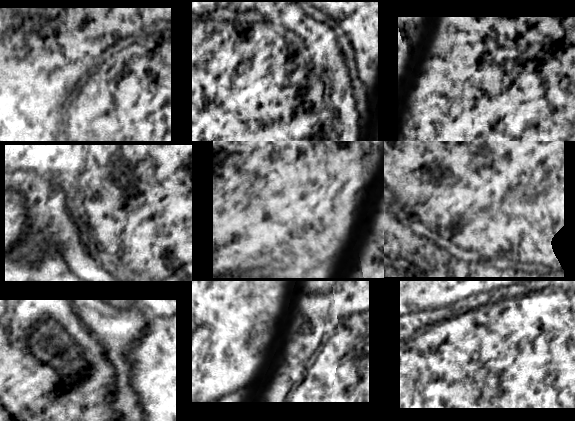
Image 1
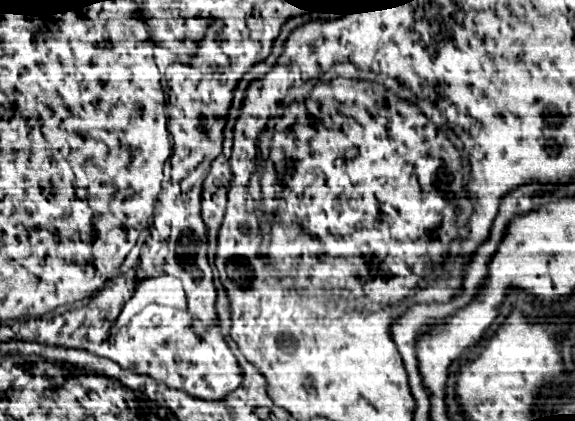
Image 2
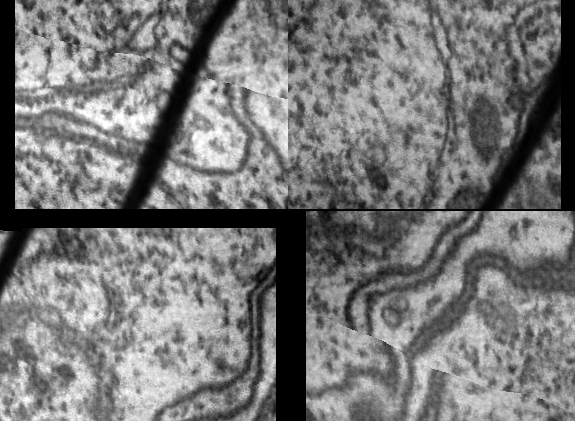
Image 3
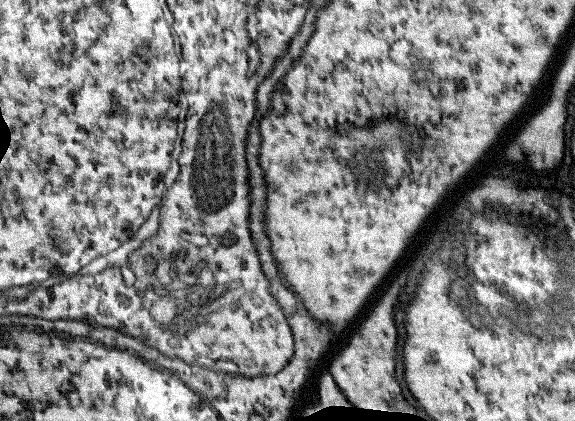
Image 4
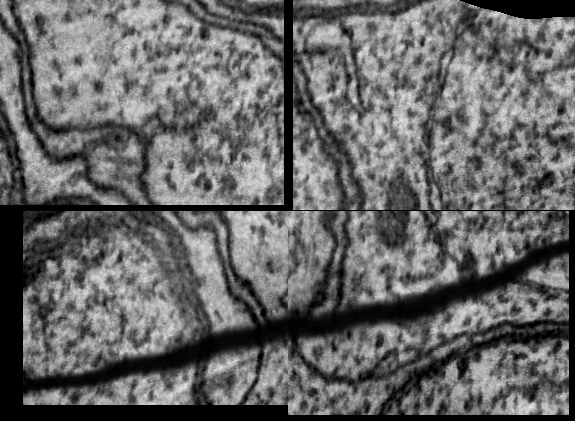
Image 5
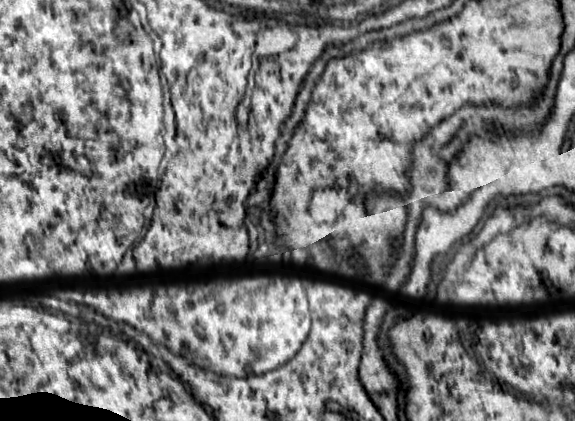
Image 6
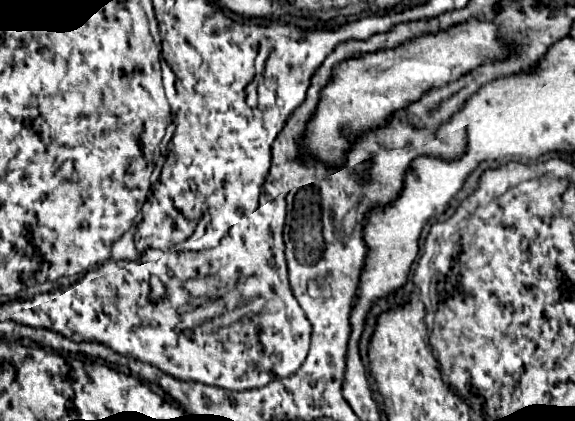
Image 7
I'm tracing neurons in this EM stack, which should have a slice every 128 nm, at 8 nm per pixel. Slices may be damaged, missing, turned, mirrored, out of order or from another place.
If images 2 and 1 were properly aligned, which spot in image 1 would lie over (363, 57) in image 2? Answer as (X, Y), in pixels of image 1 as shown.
(199, 16)

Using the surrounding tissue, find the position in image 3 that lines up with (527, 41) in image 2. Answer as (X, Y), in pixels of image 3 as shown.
(210, 267)

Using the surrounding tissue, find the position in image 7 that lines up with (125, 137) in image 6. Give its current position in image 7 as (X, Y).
(128, 117)

